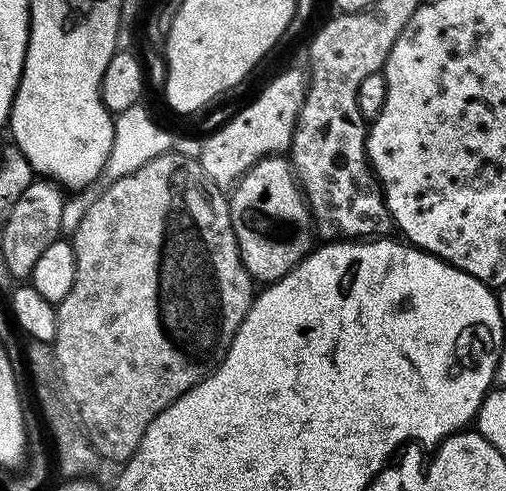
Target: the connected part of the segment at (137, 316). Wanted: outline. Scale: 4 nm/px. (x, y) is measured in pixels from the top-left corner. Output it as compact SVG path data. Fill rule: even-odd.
M167 153L148 161L148 165L140 165L136 173L128 173L113 180L109 186L99 199L95 198L91 202L79 227L72 234L76 253L76 281L72 281L68 297L64 297L64 301L57 304L56 337L52 346L65 394L90 439L90 444L97 449L103 460L111 459L112 462L118 463L117 465L122 465L132 457L132 453L136 453L148 425L152 425L154 418L202 382L221 363L226 350L230 348L230 342L234 340L234 335L248 313L250 304L254 302L256 283L247 273L240 257L230 216L229 198L224 194L223 188L215 187L211 183L197 159Z

